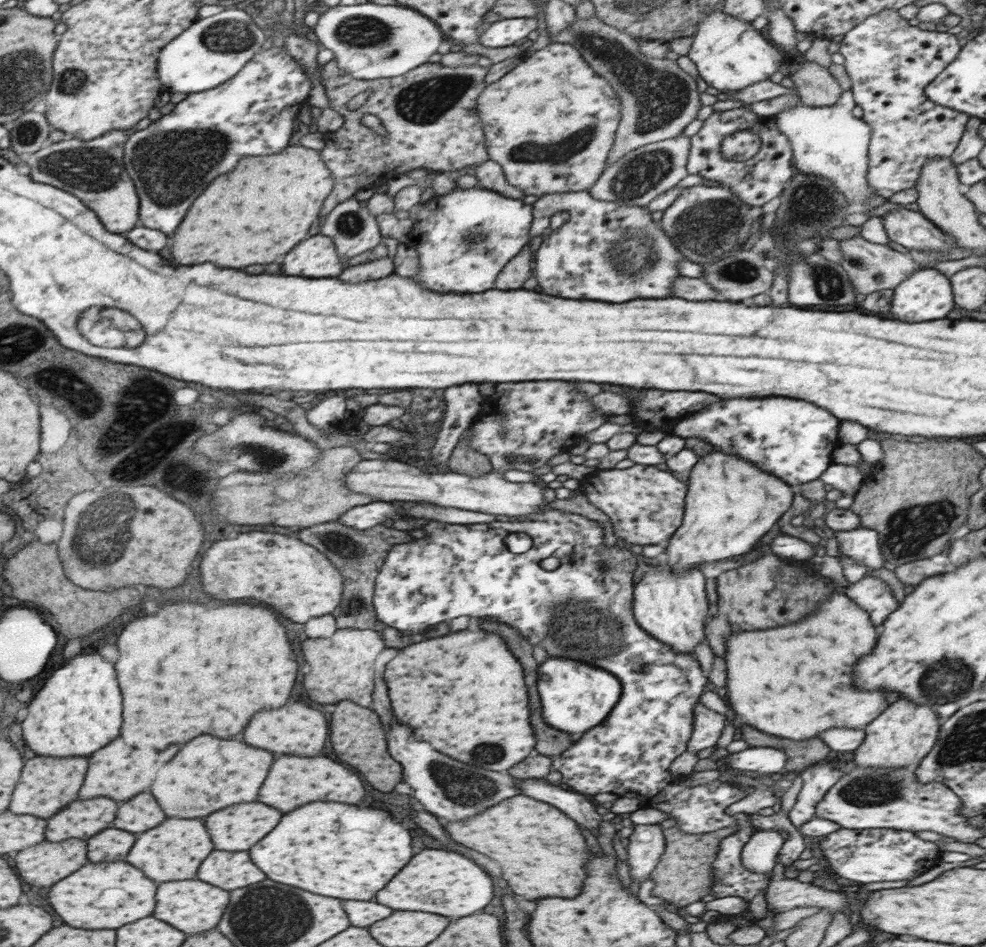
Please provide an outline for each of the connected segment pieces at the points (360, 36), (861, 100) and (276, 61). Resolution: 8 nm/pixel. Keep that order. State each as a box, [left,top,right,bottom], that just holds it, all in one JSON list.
[[314,1,446,80],[838,8,969,198],[126,46,312,234]]

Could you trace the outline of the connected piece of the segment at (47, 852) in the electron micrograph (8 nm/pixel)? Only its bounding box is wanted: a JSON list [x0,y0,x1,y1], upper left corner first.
[14,838,86,888]

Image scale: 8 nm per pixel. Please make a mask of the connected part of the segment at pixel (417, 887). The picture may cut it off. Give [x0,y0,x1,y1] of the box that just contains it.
[376,850,492,920]

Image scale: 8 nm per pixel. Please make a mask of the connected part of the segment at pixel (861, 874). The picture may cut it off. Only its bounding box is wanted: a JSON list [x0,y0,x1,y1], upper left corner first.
[818,829,940,884]

